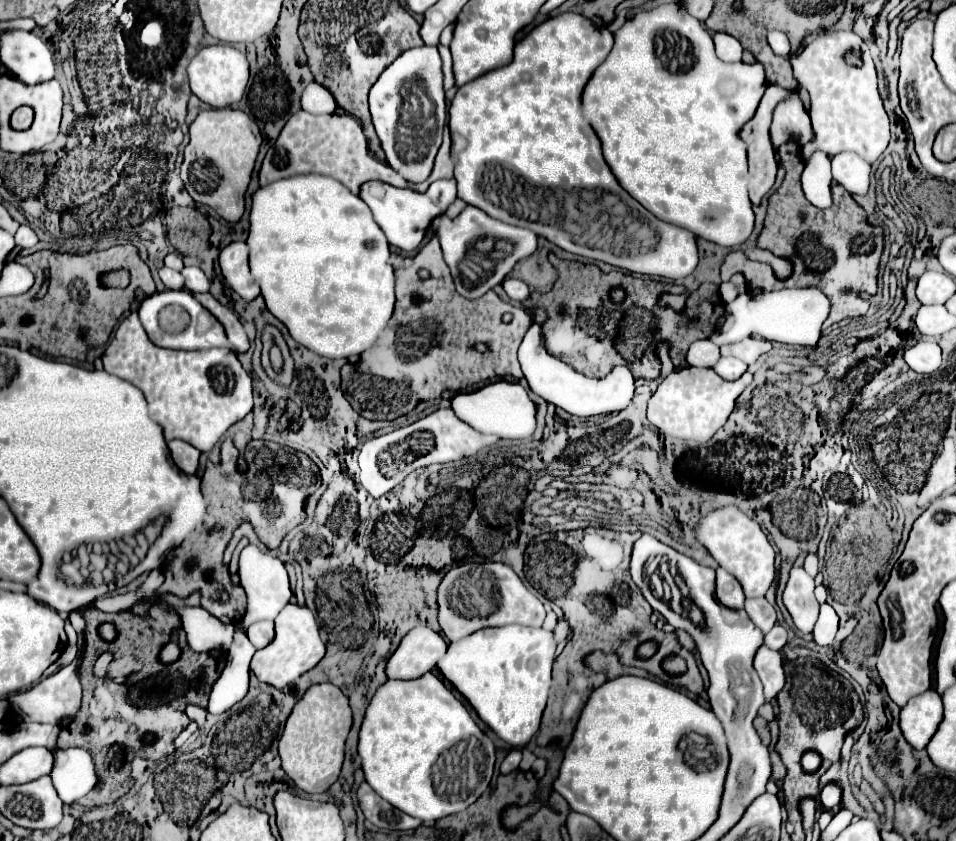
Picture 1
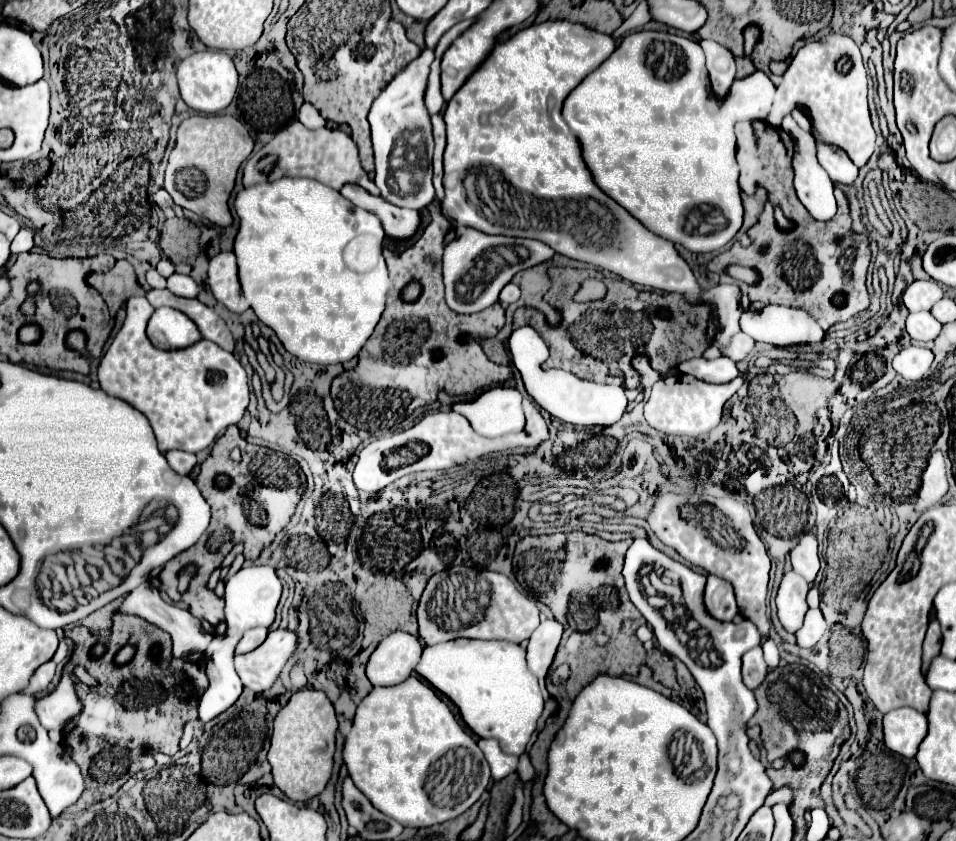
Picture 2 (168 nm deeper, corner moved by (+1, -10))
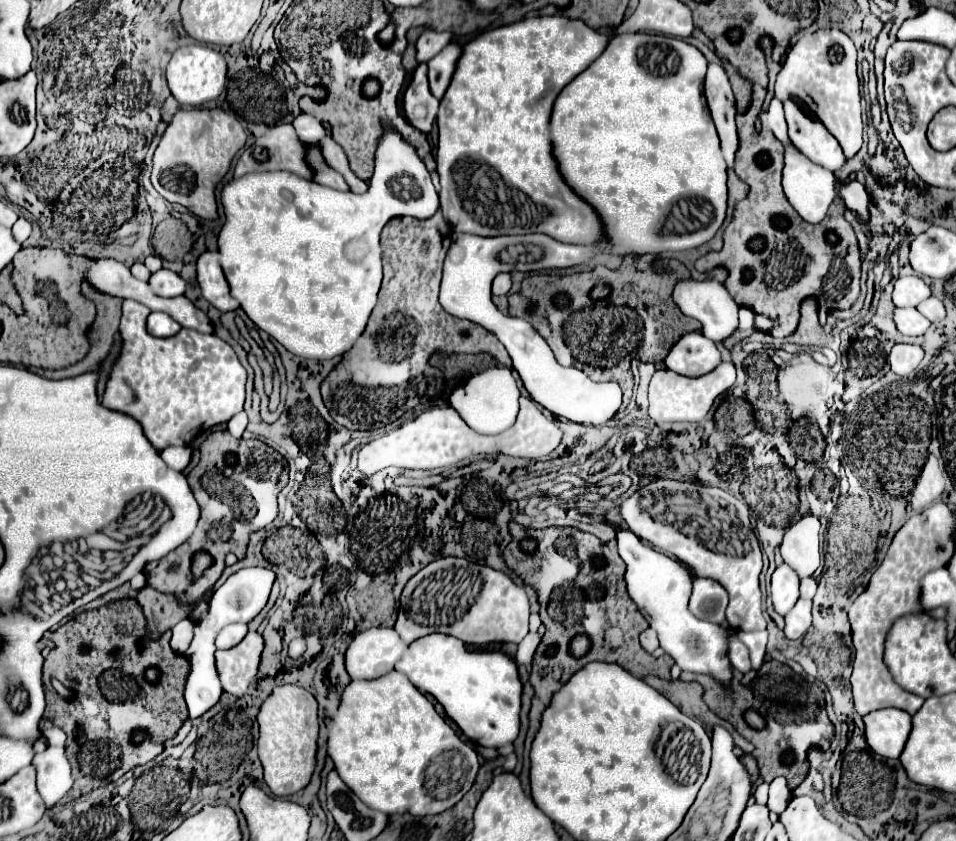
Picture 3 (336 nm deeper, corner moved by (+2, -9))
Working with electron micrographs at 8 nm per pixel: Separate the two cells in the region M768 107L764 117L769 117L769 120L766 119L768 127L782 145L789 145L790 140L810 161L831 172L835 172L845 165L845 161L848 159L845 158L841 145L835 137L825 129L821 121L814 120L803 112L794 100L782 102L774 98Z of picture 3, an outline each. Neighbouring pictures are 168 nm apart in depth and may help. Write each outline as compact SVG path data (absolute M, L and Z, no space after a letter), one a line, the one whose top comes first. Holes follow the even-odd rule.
M772 99L769 108L766 110L764 117L769 117L766 119L768 127L771 128L772 133L777 137L782 145L789 145L789 134L787 120L785 120L784 106L783 102L779 99Z
M794 100L783 102L790 141L803 155L824 169L835 172L845 165L838 141L819 120L810 118Z

